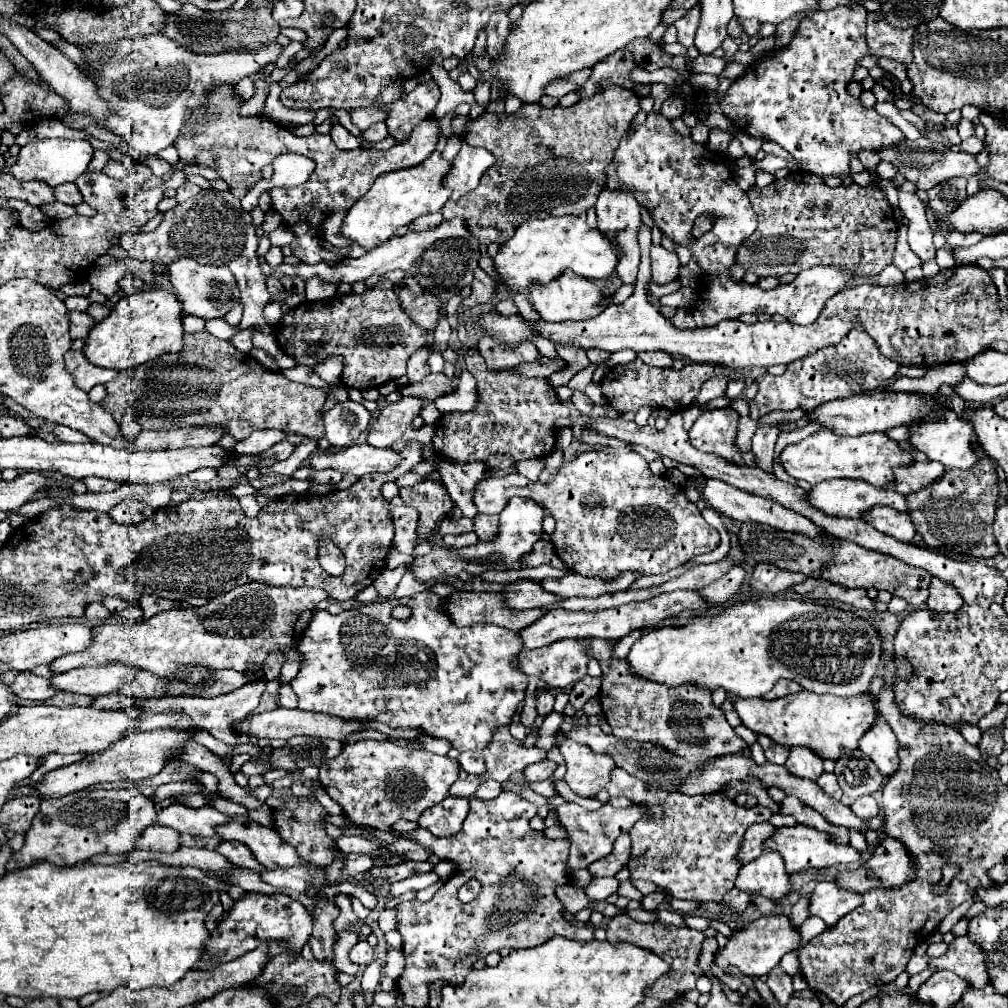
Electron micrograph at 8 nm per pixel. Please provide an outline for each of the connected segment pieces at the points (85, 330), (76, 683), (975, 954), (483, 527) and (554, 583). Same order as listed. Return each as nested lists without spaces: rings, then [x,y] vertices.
[[[71,312],[69,314],[71,316],[71,338],[75,340],[75,338],[87,338],[87,334],[89,334],[89,330],[93,328],[93,318],[87,314],[87,312]]]
[[[105,664],[95,668],[75,668],[65,674],[55,674],[51,686],[61,692],[77,692],[85,696],[101,696],[119,692],[125,684],[133,680],[135,672],[123,668],[121,664]]]
[[[967,936],[955,938],[947,952],[939,958],[927,960],[931,970],[951,970],[959,978],[963,978],[973,988],[983,988],[987,984],[987,966],[985,954],[977,944],[971,944]]]
[[[475,516],[475,534],[479,540],[493,540],[499,530],[497,516]]]
[[[569,572],[563,578],[545,578],[541,580],[543,590],[555,594],[559,600],[565,598],[595,598],[607,592],[617,592],[617,590],[627,590],[629,584],[633,580],[637,580],[639,576],[619,576],[619,580],[615,580],[615,584],[603,584],[603,580],[591,580],[585,576],[579,576],[577,572]]]

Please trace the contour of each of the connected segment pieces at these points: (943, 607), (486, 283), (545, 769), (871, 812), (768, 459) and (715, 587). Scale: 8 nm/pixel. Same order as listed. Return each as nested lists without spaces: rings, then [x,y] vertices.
[[[931,580],[929,584],[929,598],[927,598],[927,608],[933,612],[955,612],[959,610],[963,600],[959,600],[959,592],[953,588],[947,588],[947,584],[939,580]]]
[[[481,268],[475,270],[473,282],[471,282],[471,296],[463,300],[463,306],[475,306],[485,304],[495,296],[495,280]]]
[[[541,760],[537,764],[531,764],[523,770],[523,776],[525,776],[525,782],[541,782],[545,780],[553,770],[557,768],[557,764],[549,762],[549,760]]]
[[[863,796],[863,798],[857,798],[853,804],[851,804],[851,812],[861,818],[861,820],[871,820],[873,816],[877,816],[879,808],[877,808],[877,800],[873,796]]]
[[[759,426],[753,436],[753,454],[755,454],[755,466],[761,470],[773,474],[773,448],[777,442],[777,426]]]
[[[733,566],[725,576],[721,576],[719,580],[711,582],[707,588],[705,588],[705,598],[713,604],[713,606],[721,606],[725,604],[727,600],[731,600],[741,584],[743,584],[743,578],[745,578],[745,570],[741,566]]]

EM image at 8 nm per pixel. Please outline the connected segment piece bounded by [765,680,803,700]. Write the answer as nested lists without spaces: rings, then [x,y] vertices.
[[[779,680],[775,686],[773,686],[773,690],[771,692],[767,692],[767,700],[777,700],[777,698],[783,698],[783,696],[787,696],[787,694],[795,694],[795,692],[801,692],[803,688],[797,684],[797,682],[793,682],[793,680]]]

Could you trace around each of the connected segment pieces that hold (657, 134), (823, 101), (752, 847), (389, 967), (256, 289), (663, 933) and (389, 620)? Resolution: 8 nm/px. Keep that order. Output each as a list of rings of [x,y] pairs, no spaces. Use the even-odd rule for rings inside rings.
[[[641,110],[631,120],[629,134],[623,136],[619,152],[615,150],[615,158],[607,166],[605,188],[631,192],[639,206],[649,210],[657,228],[667,238],[691,250],[701,268],[701,288],[697,296],[705,296],[691,312],[697,328],[715,326],[723,320],[737,320],[741,314],[759,312],[781,314],[789,322],[801,326],[815,322],[823,304],[843,290],[845,282],[853,276],[841,272],[839,268],[815,266],[803,270],[795,282],[781,284],[773,290],[761,290],[757,284],[735,280],[729,274],[729,268],[735,264],[737,248],[757,230],[757,216],[751,208],[747,192],[735,182],[733,164],[729,164],[727,156],[715,156],[707,146],[675,132],[671,120],[661,114],[647,113]],[[703,212],[715,212],[719,220],[715,220],[715,228],[699,238],[693,238],[693,222]]]
[[[859,4],[837,6],[827,12],[819,10],[819,14],[805,18],[799,26],[797,36],[787,48],[761,56],[755,64],[747,66],[745,74],[731,84],[727,100],[721,102],[721,110],[733,124],[749,128],[751,136],[777,142],[801,164],[805,172],[817,176],[837,174],[845,178],[849,174],[851,152],[859,152],[863,148],[883,150],[887,146],[897,146],[905,140],[903,132],[889,118],[877,114],[871,108],[865,108],[857,98],[847,92],[847,84],[853,80],[853,72],[859,66],[859,60],[869,54],[869,46],[865,40],[865,24],[867,10]]]
[[[763,822],[763,824],[753,824],[751,828],[747,828],[745,832],[745,838],[743,838],[743,846],[741,846],[741,852],[737,854],[737,858],[741,860],[741,866],[755,860],[761,850],[763,850],[763,840],[767,836],[771,836],[771,832],[775,830],[775,826],[771,826],[769,822]]]
[[[389,948],[389,954],[387,954],[387,964],[383,968],[385,976],[397,980],[401,974],[403,974],[403,968],[405,968],[405,956],[401,950],[395,950],[395,948]]]
[[[201,190],[197,196],[165,212],[165,218],[157,230],[121,236],[121,246],[131,258],[149,260],[155,264],[171,264],[183,256],[183,258],[193,258],[199,264],[227,266],[237,278],[241,290],[243,328],[257,328],[265,334],[271,334],[271,326],[263,314],[263,308],[269,302],[271,294],[267,292],[265,286],[267,278],[261,272],[257,260],[259,238],[251,228],[251,214],[241,208],[241,202],[235,200],[231,192]]]
[[[619,914],[609,922],[607,928],[607,940],[611,944],[617,942],[633,942],[635,946],[647,948],[651,952],[655,952],[661,958],[671,958],[671,968],[667,974],[663,974],[661,978],[657,978],[643,994],[645,996],[653,996],[659,998],[661,1002],[673,1002],[675,998],[683,996],[687,990],[695,988],[695,982],[703,976],[701,968],[699,968],[699,950],[701,950],[701,942],[705,940],[703,932],[691,930],[691,928],[679,928],[679,926],[663,926],[663,924],[639,924],[631,918],[627,918],[627,914]]]
[[[421,592],[399,602],[411,608],[409,620],[391,616],[397,600],[363,604],[355,610],[343,610],[337,616],[325,610],[313,614],[311,624],[305,628],[297,646],[303,664],[291,682],[293,692],[299,698],[299,708],[343,716],[345,720],[377,720],[391,728],[421,728],[431,738],[447,738],[459,752],[483,750],[497,726],[511,724],[517,704],[525,698],[527,676],[515,672],[515,666],[511,664],[515,652],[523,648],[519,634],[495,624],[455,628],[455,624],[435,608],[439,596],[433,592]],[[361,652],[375,652],[375,656],[361,660]]]

